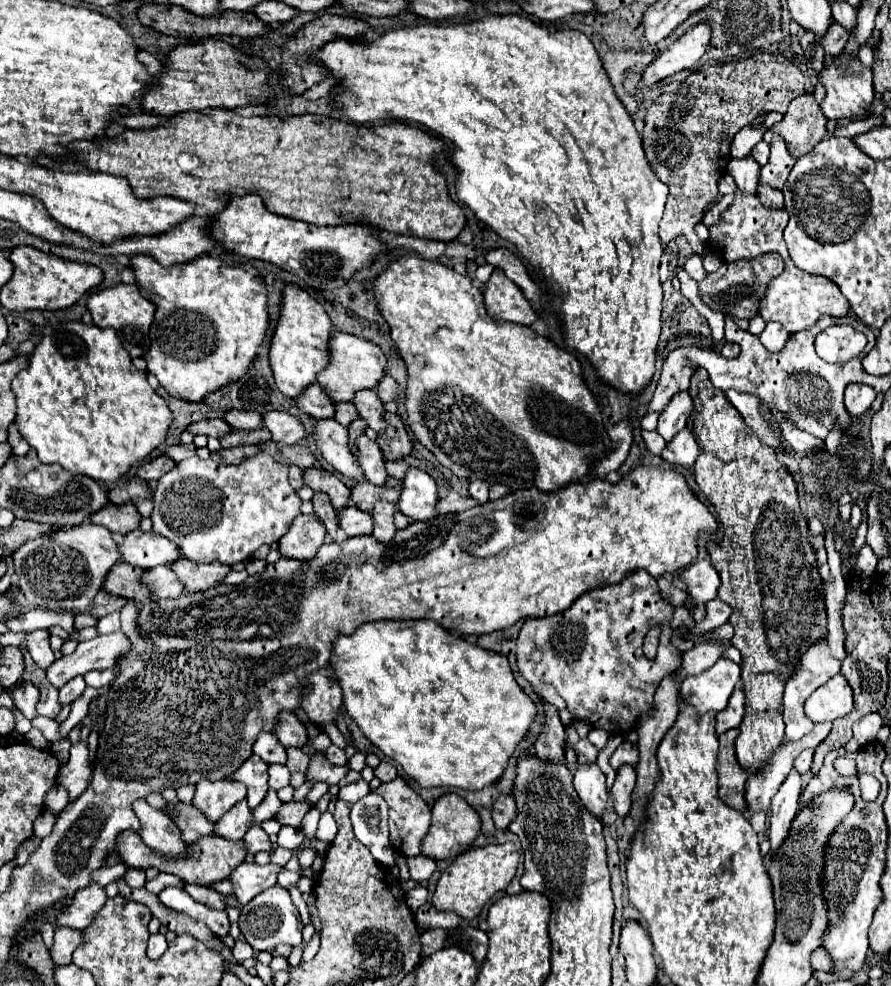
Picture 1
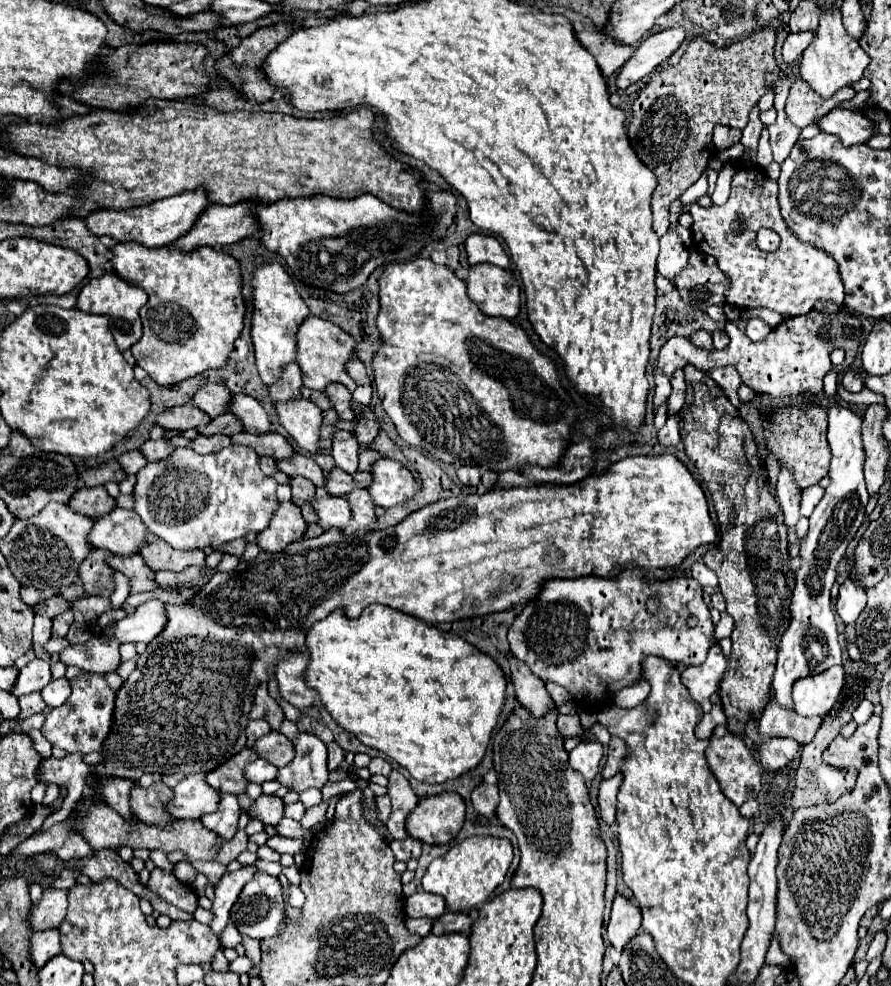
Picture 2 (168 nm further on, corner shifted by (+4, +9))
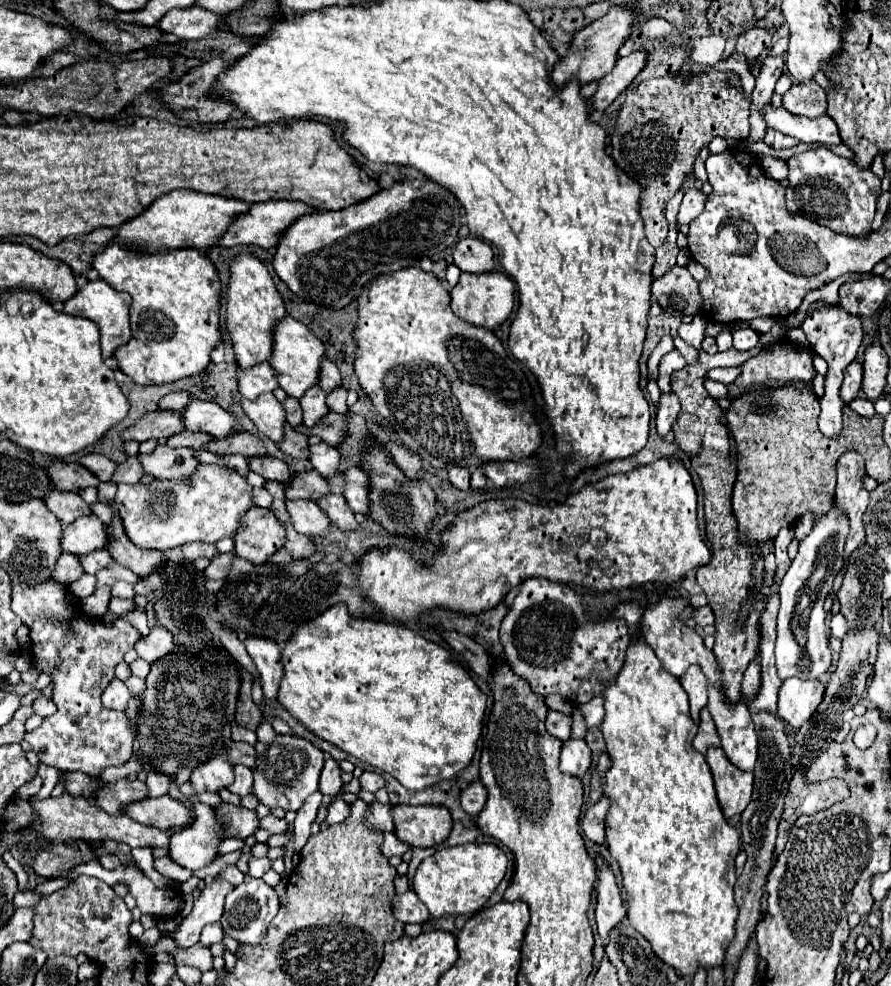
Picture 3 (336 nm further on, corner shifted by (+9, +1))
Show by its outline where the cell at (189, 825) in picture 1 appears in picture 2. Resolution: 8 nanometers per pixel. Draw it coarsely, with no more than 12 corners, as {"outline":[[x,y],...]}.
{"outline":[[165,783],[131,789],[131,809],[143,823],[167,827],[171,789]]}

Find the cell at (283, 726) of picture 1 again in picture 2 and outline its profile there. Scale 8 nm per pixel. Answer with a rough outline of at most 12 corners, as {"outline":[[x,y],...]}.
{"outline":[[267,683],[255,693],[251,719],[263,719],[279,731],[285,713],[267,693]]}

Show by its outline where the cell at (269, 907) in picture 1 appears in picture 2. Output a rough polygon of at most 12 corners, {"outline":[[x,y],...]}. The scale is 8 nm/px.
{"outline":[[255,873],[231,909],[241,935],[283,933],[279,879]]}

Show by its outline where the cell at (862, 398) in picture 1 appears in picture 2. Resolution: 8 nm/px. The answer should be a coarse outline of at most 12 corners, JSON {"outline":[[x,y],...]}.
{"outline":[[845,371],[841,385],[859,393],[863,377],[857,371]]}

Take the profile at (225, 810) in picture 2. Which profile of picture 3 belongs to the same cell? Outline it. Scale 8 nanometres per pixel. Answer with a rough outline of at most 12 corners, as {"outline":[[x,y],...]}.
{"outline":[[194,803],[196,821],[170,839],[168,857],[194,871],[218,855],[222,827],[210,805]]}

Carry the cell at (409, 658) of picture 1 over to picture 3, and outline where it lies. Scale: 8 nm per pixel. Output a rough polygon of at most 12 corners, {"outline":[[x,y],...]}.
{"outline":[[344,603],[286,641],[276,699],[410,791],[474,757],[486,695]]}

